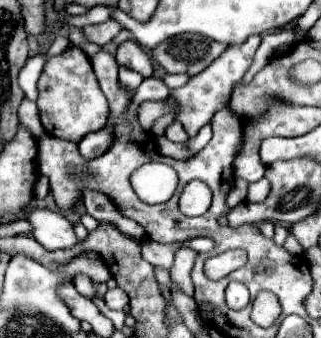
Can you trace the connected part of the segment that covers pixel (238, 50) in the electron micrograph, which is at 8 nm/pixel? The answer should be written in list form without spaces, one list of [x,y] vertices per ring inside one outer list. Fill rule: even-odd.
[[[253,35],[251,39],[247,39],[245,45],[239,45],[239,47],[227,47],[223,51],[223,55],[219,59],[215,59],[215,63],[211,63],[205,71],[201,71],[199,75],[195,75],[187,85],[179,87],[179,89],[171,89],[171,97],[179,97],[179,103],[181,103],[181,113],[177,115],[177,119],[183,123],[185,131],[189,133],[189,137],[195,137],[197,131],[211,123],[213,115],[221,109],[227,107],[229,103],[229,95],[231,95],[231,89],[235,83],[239,83],[245,75],[245,71],[249,69],[251,61],[253,61],[253,55],[257,51],[261,43],[261,37],[259,35]]]

